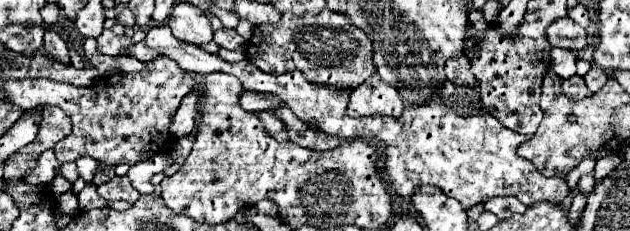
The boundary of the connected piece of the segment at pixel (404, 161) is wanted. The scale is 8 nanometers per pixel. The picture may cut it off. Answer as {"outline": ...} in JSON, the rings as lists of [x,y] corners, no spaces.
{"outline":[[[168,26],[150,28],[146,38],[136,46],[130,46],[120,52],[122,56],[134,56],[142,62],[152,62],[158,56],[168,56],[182,70],[196,72],[196,74],[210,74],[210,72],[228,72],[234,74],[242,86],[250,92],[270,92],[284,100],[292,112],[302,118],[304,122],[318,122],[318,128],[326,134],[346,136],[346,138],[368,138],[382,144],[386,154],[386,168],[384,176],[388,178],[392,190],[398,196],[412,196],[424,184],[436,186],[446,192],[450,198],[456,198],[466,210],[484,204],[494,196],[516,196],[524,206],[530,206],[538,200],[550,202],[564,202],[570,196],[570,188],[566,184],[566,176],[544,176],[540,174],[528,160],[516,154],[518,146],[530,136],[522,136],[504,128],[488,110],[470,110],[470,102],[462,102],[466,98],[466,90],[470,90],[470,98],[474,98],[474,88],[452,84],[450,80],[444,82],[442,90],[422,106],[406,104],[398,118],[394,116],[362,116],[352,118],[348,116],[348,98],[350,88],[338,86],[314,86],[302,74],[266,74],[258,70],[252,62],[242,60],[238,64],[224,62],[218,54],[210,54],[200,50],[198,46],[190,46],[188,42],[178,42],[170,34]]]}

